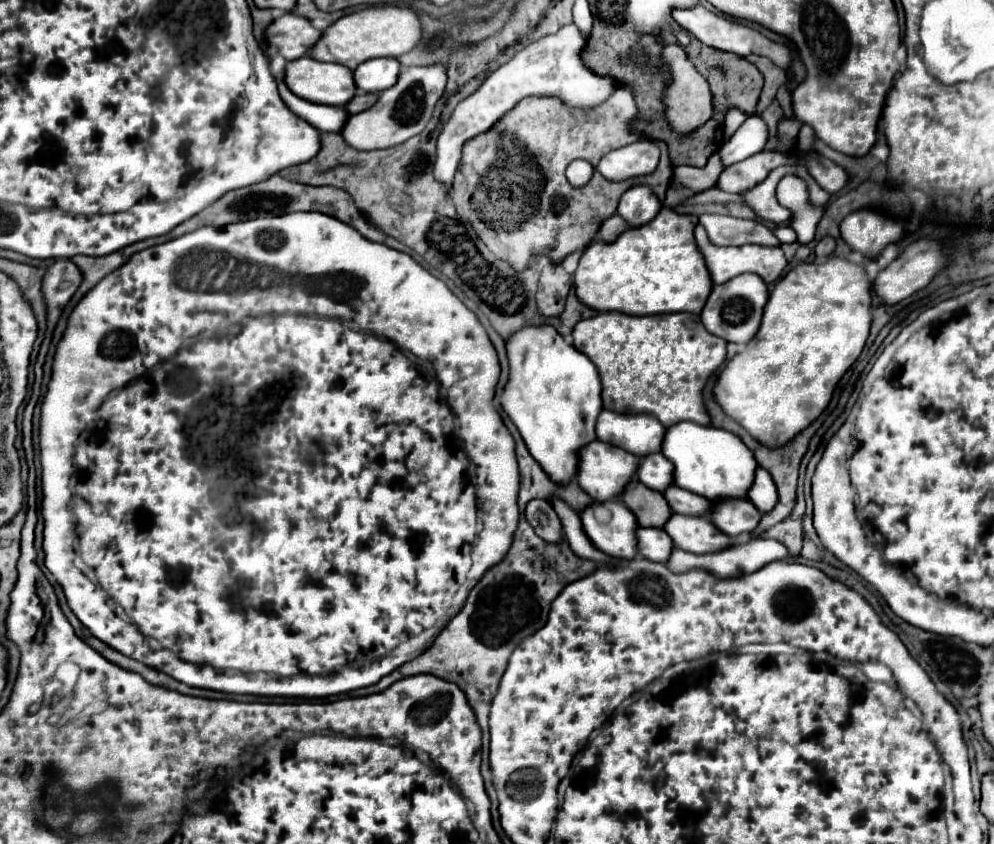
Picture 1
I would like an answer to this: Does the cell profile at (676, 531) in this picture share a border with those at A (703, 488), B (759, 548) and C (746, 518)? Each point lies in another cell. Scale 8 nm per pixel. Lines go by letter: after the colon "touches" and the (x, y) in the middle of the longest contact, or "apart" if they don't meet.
A: apart
B: touches (702, 553)
C: touches (720, 529)

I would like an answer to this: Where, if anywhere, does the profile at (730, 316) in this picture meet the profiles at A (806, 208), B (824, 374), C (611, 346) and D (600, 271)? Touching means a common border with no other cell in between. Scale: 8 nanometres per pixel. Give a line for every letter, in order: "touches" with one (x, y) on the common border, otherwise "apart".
A: apart
B: touches (760, 322)
C: touches (715, 335)
D: touches (708, 296)

